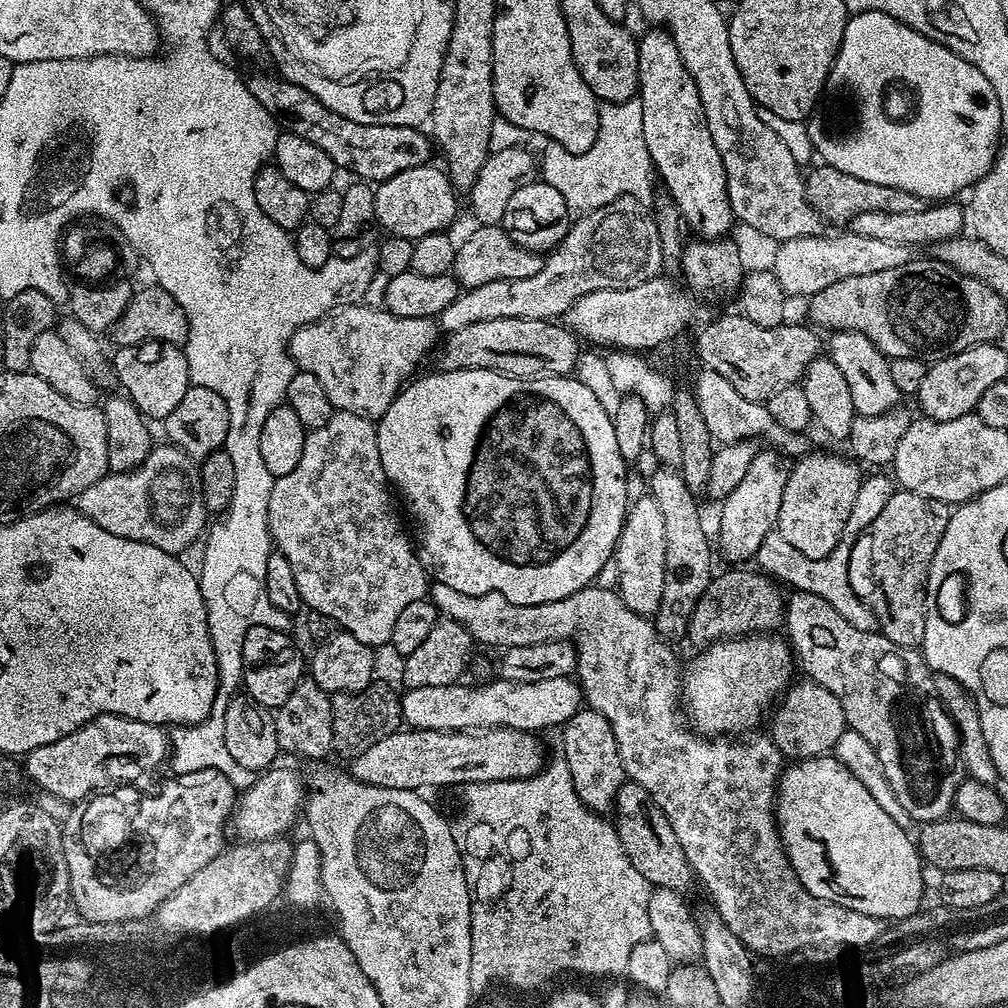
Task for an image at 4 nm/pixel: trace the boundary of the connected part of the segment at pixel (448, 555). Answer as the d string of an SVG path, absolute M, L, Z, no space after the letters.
M436 370L433 373L433 376L426 376L422 380L413 379L401 388L386 414L382 414L376 424L382 470L388 476L389 485L408 499L420 523L418 555L424 571L435 583L462 590L462 594L477 596L497 592L515 604L554 602L589 587L599 574L600 565L614 556L630 505L626 496L626 462L622 454L618 454L611 415L603 412L602 404L595 398L593 391L572 376L518 380L486 370Z

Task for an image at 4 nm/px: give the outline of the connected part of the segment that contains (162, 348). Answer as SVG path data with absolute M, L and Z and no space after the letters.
M143 340L134 346L119 346L116 353L111 353L110 363L117 385L121 384L123 395L138 406L138 410L149 421L163 422L182 402L190 386L188 363L184 349L178 344L167 344L165 340Z

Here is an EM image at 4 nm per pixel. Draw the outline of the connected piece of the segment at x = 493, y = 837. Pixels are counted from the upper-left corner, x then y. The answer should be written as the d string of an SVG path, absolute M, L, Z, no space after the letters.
M549 759L538 775L525 780L469 784L463 792L464 813L460 816L460 828L458 824L458 843L464 873L472 894L470 982L473 989L488 988L491 984L509 984L512 988L536 988L543 980L548 980L559 972L581 972L584 976L612 976L615 972L623 973L630 962L630 950L634 950L636 944L641 944L652 935L648 909L653 887L646 878L642 878L642 874L638 874L638 870L634 870L634 862L630 862L626 850L622 850L622 842L615 827L609 821L607 824L603 815L593 812L580 801L580 795L576 793L564 759Z

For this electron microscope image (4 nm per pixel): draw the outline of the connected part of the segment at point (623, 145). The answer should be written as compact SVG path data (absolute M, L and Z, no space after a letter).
M633 98L617 104L600 104L598 138L594 146L582 154L566 150L555 142L545 143L544 157L538 160L538 172L543 183L554 186L566 198L569 213L577 217L594 212L623 196L633 196L638 201L653 199L654 165L650 150L646 150L646 134L642 134L642 102Z

